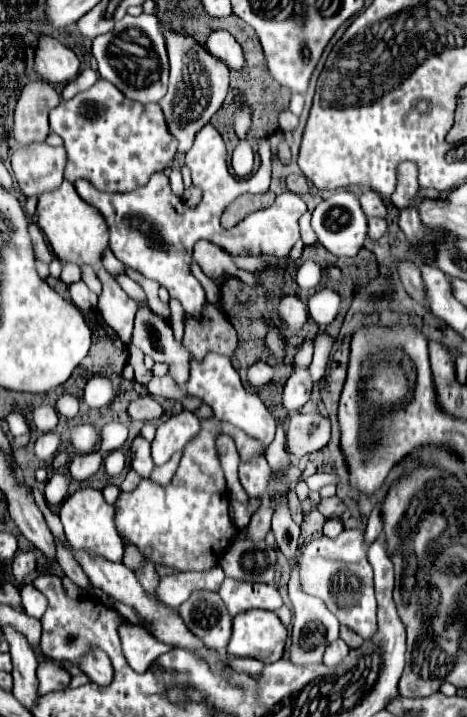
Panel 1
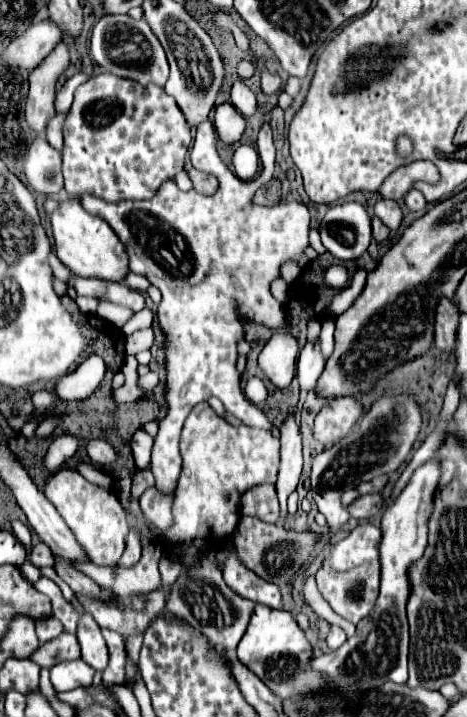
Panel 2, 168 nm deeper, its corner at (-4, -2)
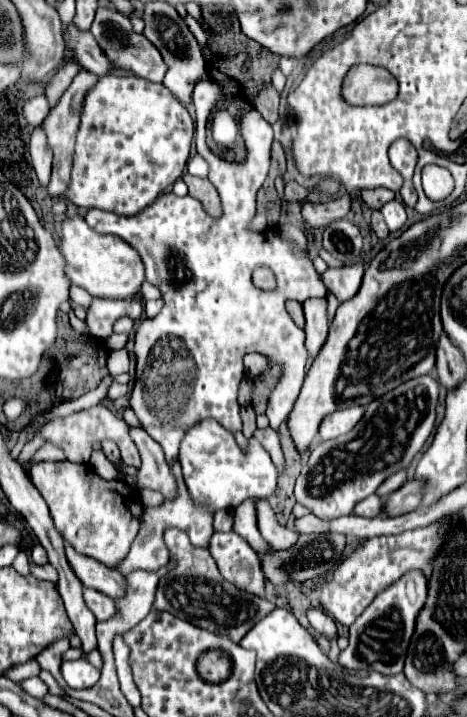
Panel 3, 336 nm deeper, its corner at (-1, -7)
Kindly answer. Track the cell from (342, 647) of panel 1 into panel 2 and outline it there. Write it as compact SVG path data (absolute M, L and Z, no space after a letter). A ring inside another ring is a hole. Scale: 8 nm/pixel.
M331 626L331 636L327 636L327 646L331 650L337 650L337 648L341 648L345 644L345 640L347 640L345 632L339 626Z

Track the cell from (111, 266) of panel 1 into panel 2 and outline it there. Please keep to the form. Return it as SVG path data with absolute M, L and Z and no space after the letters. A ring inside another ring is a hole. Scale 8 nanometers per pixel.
M127 272L125 276L127 276L127 278L123 278L123 284L127 284L129 288L133 288L133 290L141 290L141 292L147 290L147 286L149 286L149 280L147 280L147 278L137 276L137 274L133 274L133 272Z

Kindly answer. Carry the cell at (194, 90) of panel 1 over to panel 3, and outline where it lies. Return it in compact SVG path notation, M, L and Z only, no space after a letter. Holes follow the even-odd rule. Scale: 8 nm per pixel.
M148 3L146 9L144 9L144 23L146 23L146 29L144 29L144 37L148 37L148 41L152 41L164 61L168 63L168 73L164 77L164 85L170 89L170 93L174 97L178 97L178 101L182 103L188 103L192 101L192 89L196 85L196 79L202 75L202 71L206 69L206 61L204 61L204 55L202 55L202 49L200 45L196 43L194 35L190 33L186 21L176 13L176 9L172 5L160 5L160 3Z

